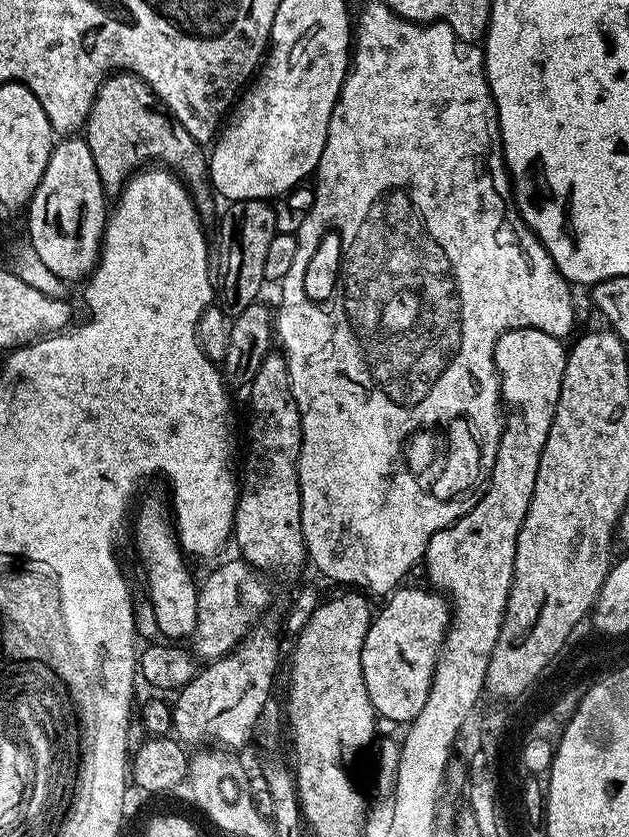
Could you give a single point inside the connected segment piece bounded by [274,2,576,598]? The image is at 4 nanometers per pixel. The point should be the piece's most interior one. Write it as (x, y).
(436, 263)

